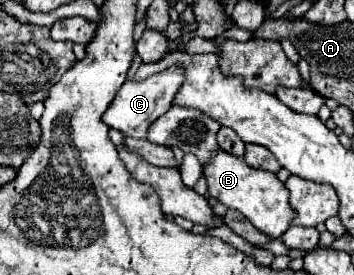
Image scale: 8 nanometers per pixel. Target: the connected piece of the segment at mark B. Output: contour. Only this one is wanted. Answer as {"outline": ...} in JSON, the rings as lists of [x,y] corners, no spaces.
{"outline":[[[218,152],[210,164],[206,164],[206,180],[208,180],[208,196],[216,198],[224,206],[242,212],[246,220],[250,220],[260,232],[270,238],[280,238],[294,218],[294,210],[288,202],[286,186],[272,172],[262,172],[250,168],[244,160],[230,156],[228,152]]]}

